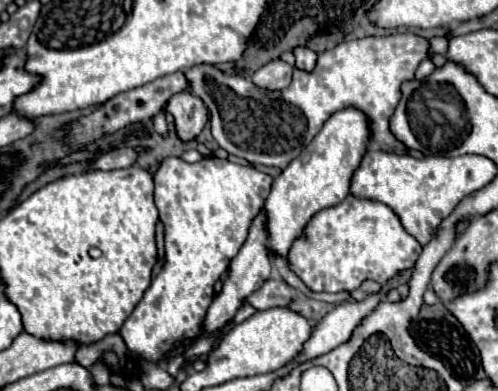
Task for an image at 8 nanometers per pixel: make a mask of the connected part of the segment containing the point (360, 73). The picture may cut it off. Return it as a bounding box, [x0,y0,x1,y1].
[184,33,430,169]

